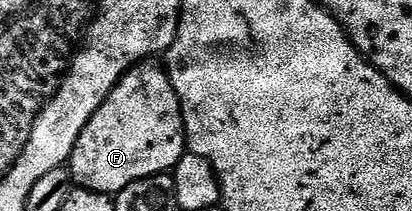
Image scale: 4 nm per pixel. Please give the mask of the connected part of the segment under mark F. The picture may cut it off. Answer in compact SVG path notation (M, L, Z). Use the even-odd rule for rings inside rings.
M152 60L142 61L133 66L119 79L119 83L107 95L107 99L91 115L87 127L79 135L79 139L70 155L67 168L74 186L90 189L92 193L108 193L116 195L131 183L139 179L147 179L151 175L169 173L179 163L179 159L187 151L185 144L185 128L183 115L179 107L179 99L171 87L168 72L160 64Z

